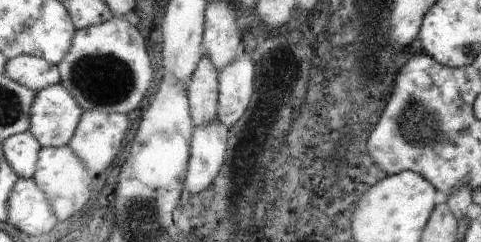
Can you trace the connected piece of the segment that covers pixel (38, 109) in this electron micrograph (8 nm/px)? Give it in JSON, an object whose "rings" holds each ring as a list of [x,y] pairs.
{"rings":[[[55,84],[36,92],[28,132],[43,147],[63,147],[71,143],[83,115],[84,109],[73,94],[64,85]]]}

